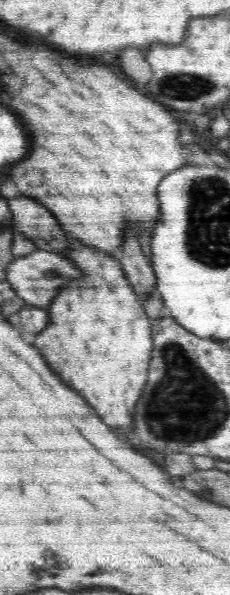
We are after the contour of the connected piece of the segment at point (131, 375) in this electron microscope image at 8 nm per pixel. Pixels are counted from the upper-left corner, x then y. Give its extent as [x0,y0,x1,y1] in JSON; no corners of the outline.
[36,246,152,430]

